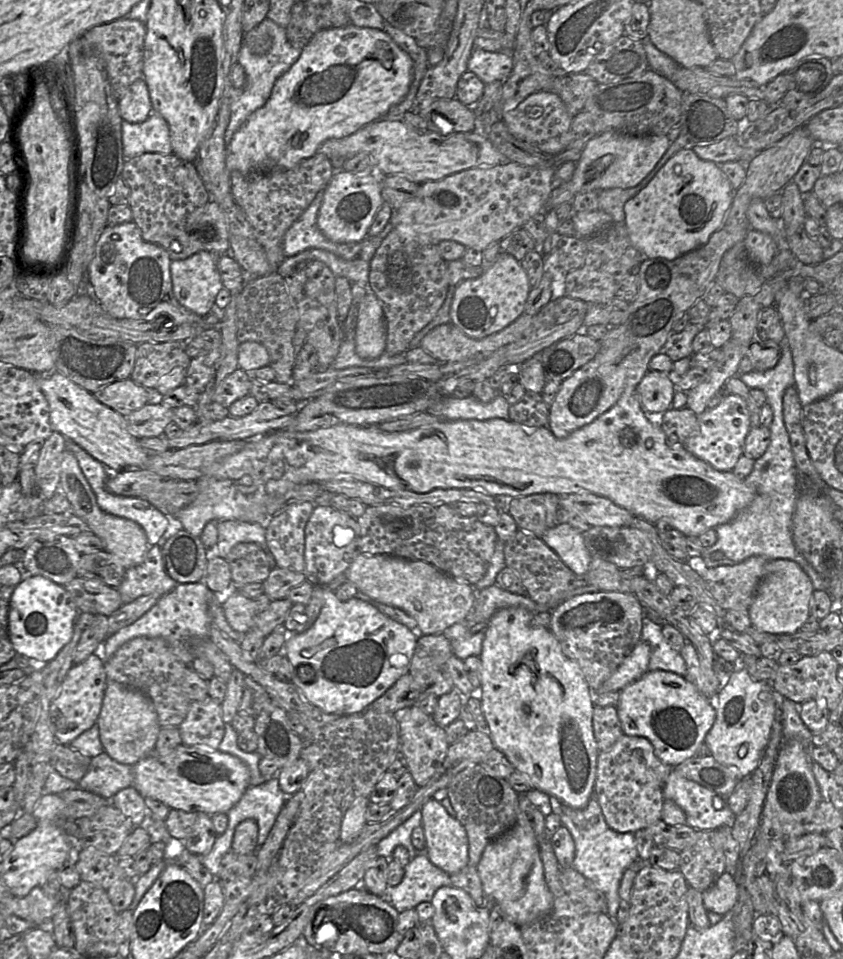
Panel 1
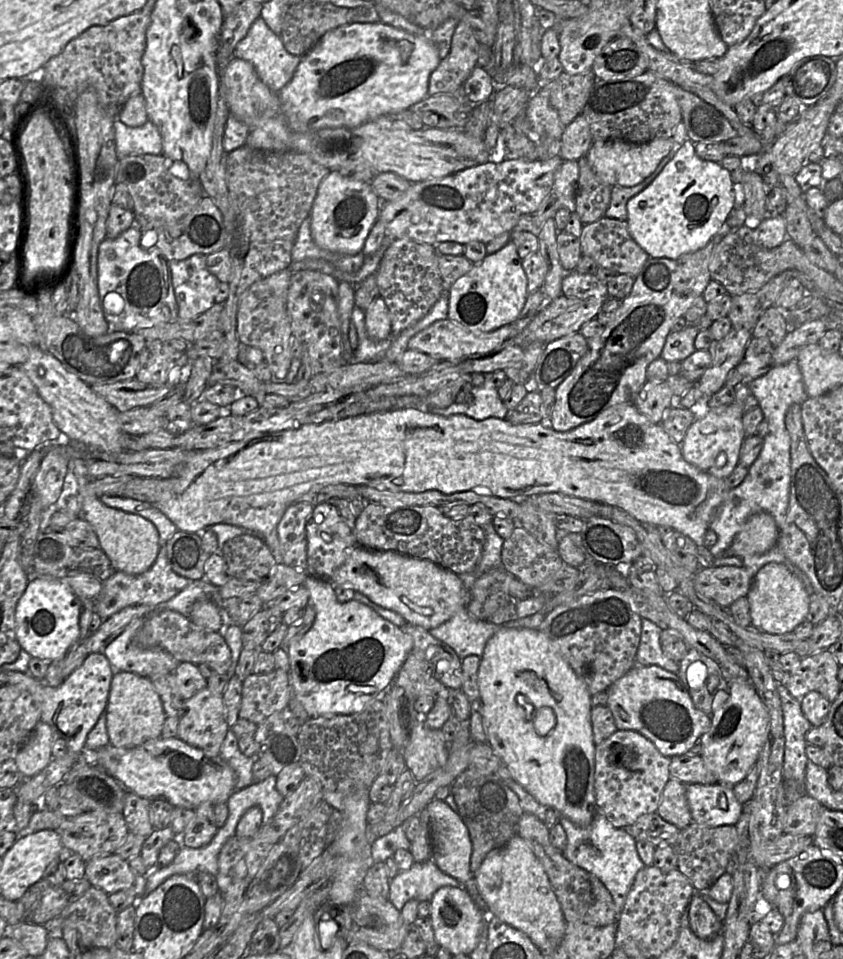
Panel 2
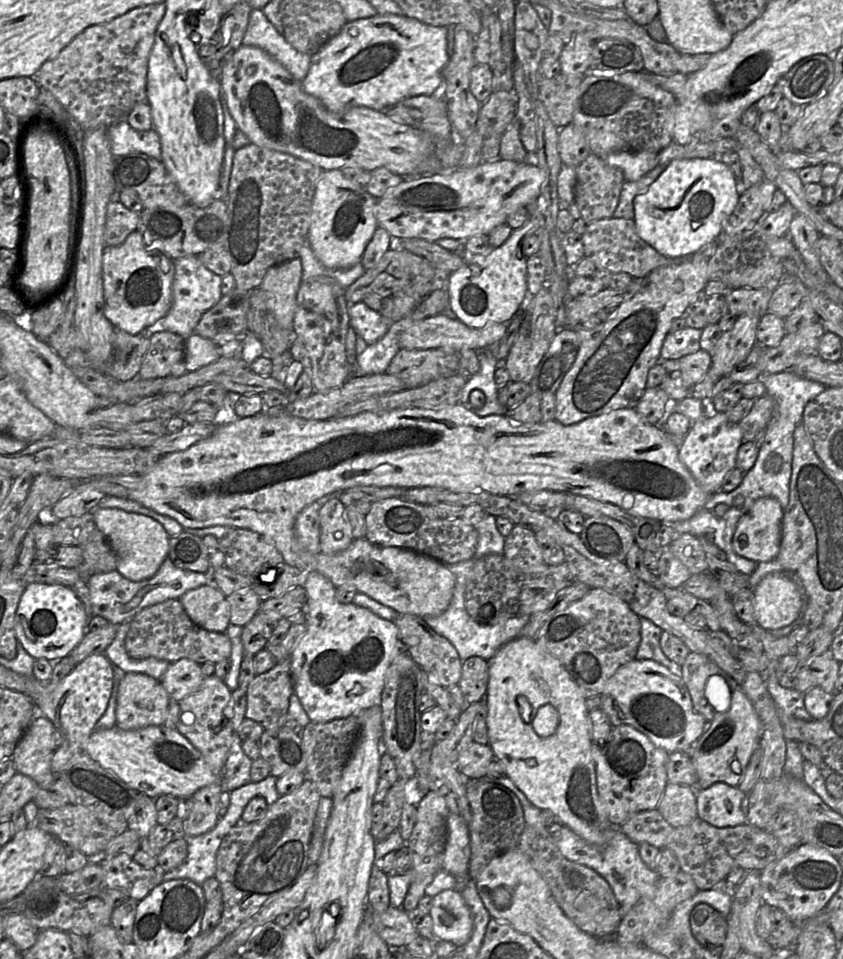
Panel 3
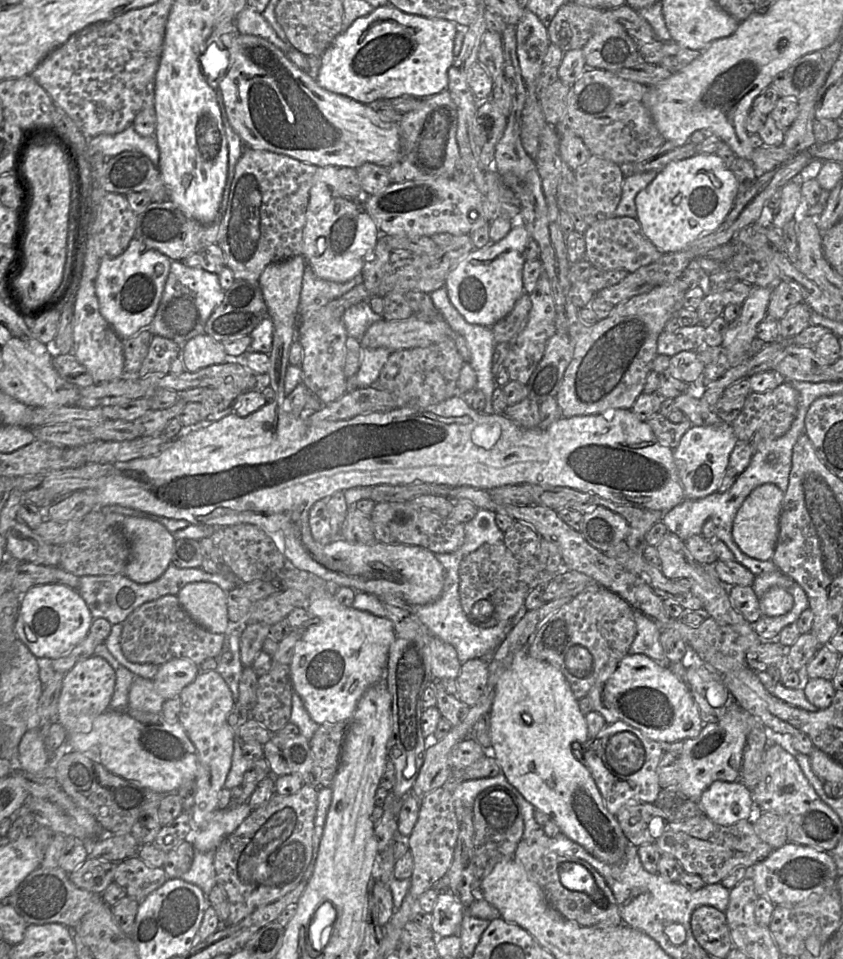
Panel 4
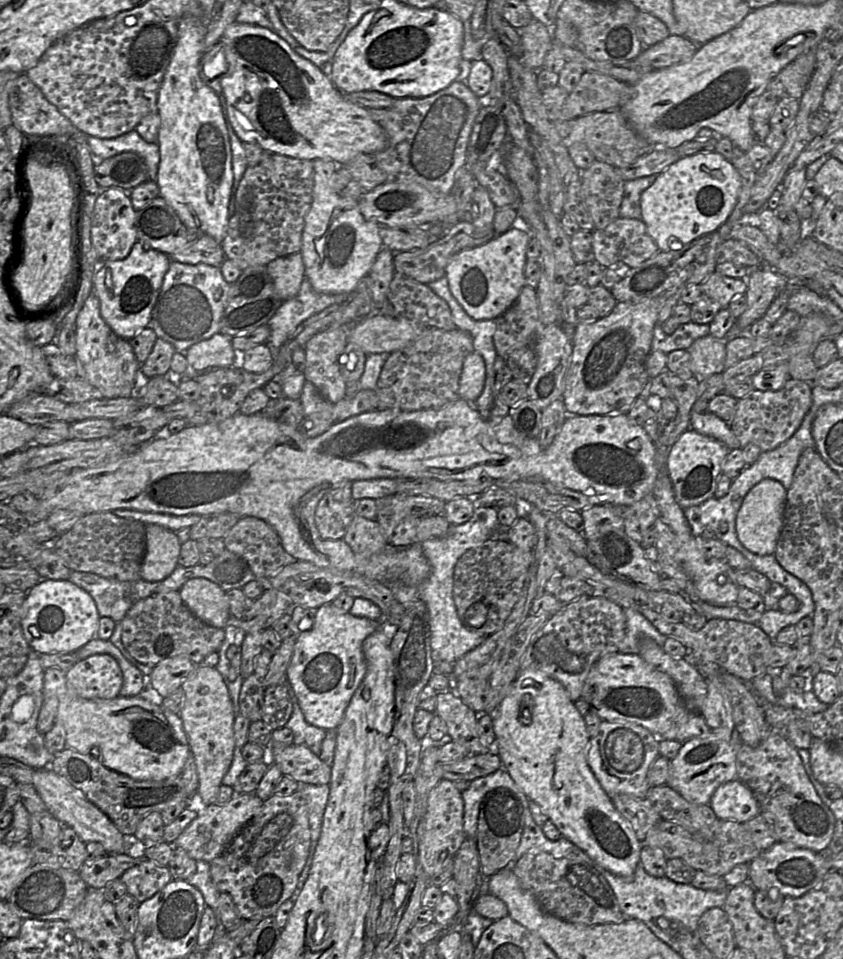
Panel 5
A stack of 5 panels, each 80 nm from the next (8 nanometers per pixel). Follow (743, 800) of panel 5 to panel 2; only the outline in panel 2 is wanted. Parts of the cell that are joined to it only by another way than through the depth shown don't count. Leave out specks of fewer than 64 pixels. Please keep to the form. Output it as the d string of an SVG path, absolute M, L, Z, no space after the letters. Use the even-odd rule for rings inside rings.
M721 783L685 785L693 822L707 827L735 826L742 814L744 804L736 799L733 786ZM725 795L727 808L722 809L719 807L719 799Z

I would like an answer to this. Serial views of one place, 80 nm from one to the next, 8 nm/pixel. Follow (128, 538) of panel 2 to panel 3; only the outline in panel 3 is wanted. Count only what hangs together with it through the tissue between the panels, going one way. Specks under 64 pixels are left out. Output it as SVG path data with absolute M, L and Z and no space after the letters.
M95 507L92 511L96 527L105 535L118 560L117 571L131 581L154 576L168 557L170 536L156 520L120 509Z

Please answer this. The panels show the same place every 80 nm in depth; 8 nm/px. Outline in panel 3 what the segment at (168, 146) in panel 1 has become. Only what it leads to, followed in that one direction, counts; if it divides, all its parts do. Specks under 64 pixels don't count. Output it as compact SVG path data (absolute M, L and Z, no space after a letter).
M122 119L107 128L107 136L114 157L139 152L161 160L160 137L154 128L137 131Z

